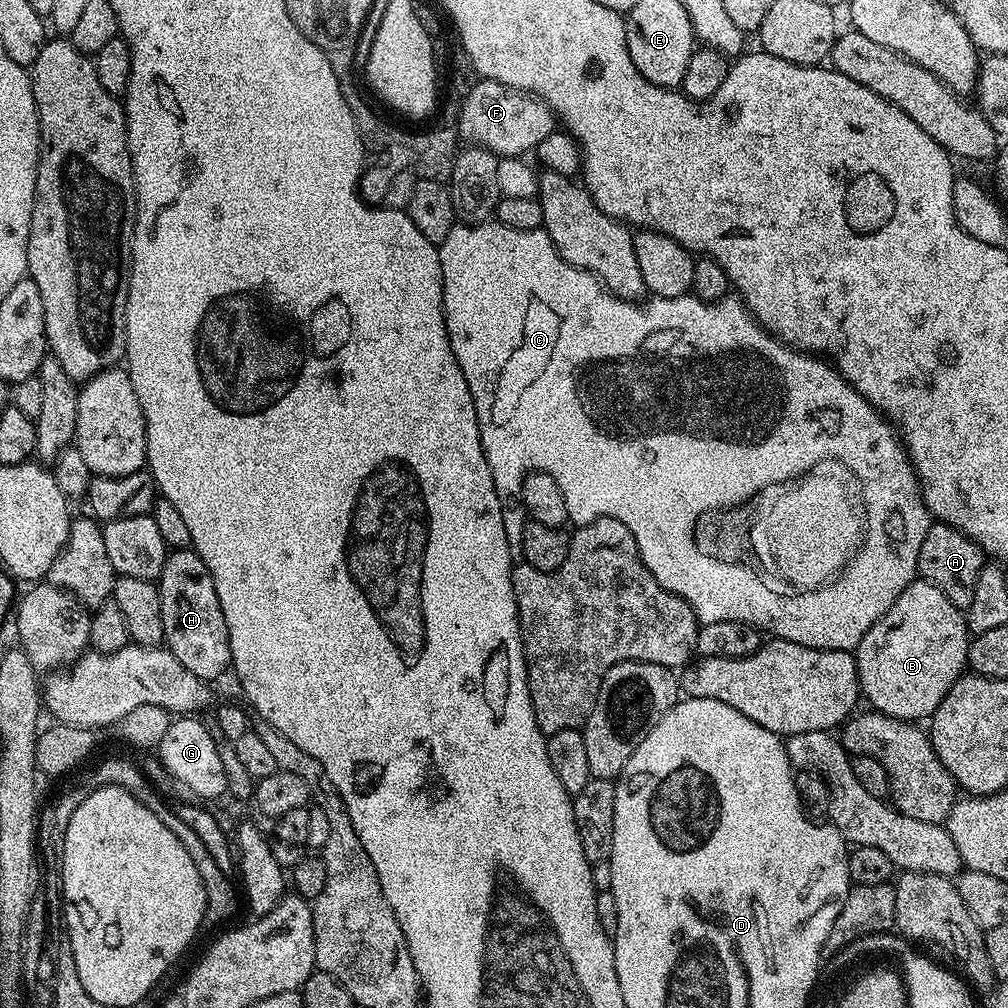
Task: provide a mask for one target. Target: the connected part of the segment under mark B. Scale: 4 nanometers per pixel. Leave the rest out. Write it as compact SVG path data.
M919 578L913 580L910 586L906 586L906 590L902 590L902 594L898 594L898 602L894 602L894 606L890 606L890 610L886 610L886 614L882 614L882 618L878 618L878 622L874 622L874 626L870 626L870 630L866 630L866 634L862 634L862 642L858 642L858 646L854 649L856 669L858 670L863 699L865 701L868 699L872 703L869 705L875 711L887 716L893 716L899 720L911 720L913 722L927 721L934 714L934 710L938 710L942 698L946 698L950 686L954 686L956 679L965 671L968 662L969 639L970 633L965 613L961 609L956 608L954 602L950 602L950 598L946 598L946 594L942 594L942 590L938 590L938 586L934 586L930 582Z

